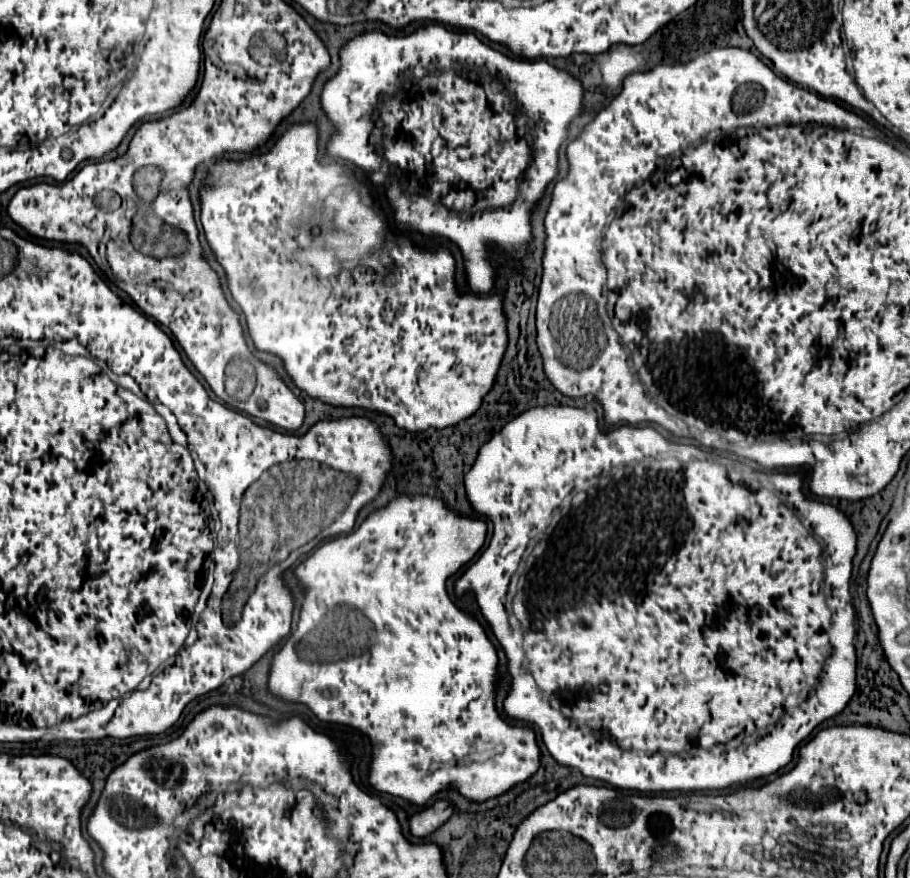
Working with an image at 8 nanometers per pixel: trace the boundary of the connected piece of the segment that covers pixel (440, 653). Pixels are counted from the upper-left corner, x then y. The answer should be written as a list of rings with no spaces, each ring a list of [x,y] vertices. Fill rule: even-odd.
[[[399,496],[395,500],[389,502],[387,508],[381,508],[381,510],[375,510],[355,532],[351,534],[343,534],[343,536],[337,536],[335,540],[331,542],[325,542],[323,546],[319,546],[307,560],[303,560],[295,574],[297,578],[307,586],[307,594],[305,594],[305,600],[303,600],[303,608],[301,608],[301,620],[299,620],[299,626],[295,630],[295,634],[283,644],[283,648],[273,656],[273,664],[271,664],[271,674],[269,674],[269,690],[275,694],[275,696],[281,696],[285,700],[293,700],[293,702],[303,702],[307,704],[319,720],[325,720],[325,722],[335,722],[335,724],[345,724],[345,726],[353,726],[361,732],[365,732],[371,742],[375,744],[373,748],[373,762],[371,762],[371,772],[369,772],[369,782],[373,788],[377,788],[379,792],[389,792],[393,796],[401,796],[413,804],[427,804],[429,798],[433,794],[437,794],[439,790],[447,788],[447,786],[455,786],[457,790],[461,790],[461,794],[469,800],[475,800],[475,802],[483,802],[483,800],[489,800],[493,796],[499,796],[503,792],[507,792],[511,786],[527,780],[529,776],[533,776],[539,768],[539,748],[537,748],[537,742],[535,742],[535,732],[527,726],[511,726],[509,722],[505,722],[501,718],[501,714],[497,712],[495,708],[495,678],[497,678],[497,652],[495,652],[495,646],[489,642],[483,626],[475,620],[473,614],[467,614],[463,612],[455,600],[447,594],[447,588],[445,588],[445,582],[451,574],[455,574],[465,562],[469,562],[477,552],[479,548],[483,546],[485,542],[485,534],[487,534],[487,524],[483,520],[471,520],[471,518],[461,518],[459,514],[451,512],[445,508],[445,504],[437,498],[429,498],[429,496],[415,496],[413,500],[407,498],[407,496]],[[337,604],[351,604],[351,606],[359,606],[359,610],[371,620],[371,624],[375,626],[377,634],[375,634],[375,640],[373,640],[373,646],[369,648],[367,654],[363,656],[355,656],[355,658],[349,658],[349,660],[339,660],[339,662],[327,662],[327,664],[319,664],[319,662],[307,662],[299,656],[297,652],[297,644],[301,642],[301,638],[313,630],[319,620],[327,614],[329,608],[337,606]]]

